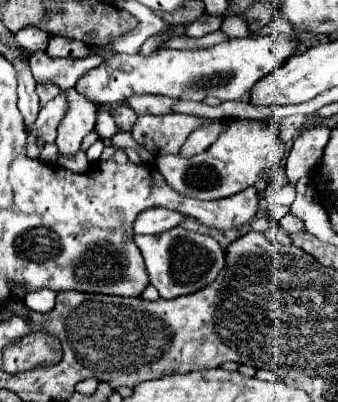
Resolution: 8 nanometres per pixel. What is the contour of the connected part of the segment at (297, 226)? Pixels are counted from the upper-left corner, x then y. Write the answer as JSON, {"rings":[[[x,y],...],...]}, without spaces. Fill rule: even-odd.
{"rings":[[[285,215],[281,219],[281,229],[287,233],[287,235],[295,235],[295,233],[301,233],[305,231],[303,229],[303,221],[299,217],[293,217],[293,215]]]}

